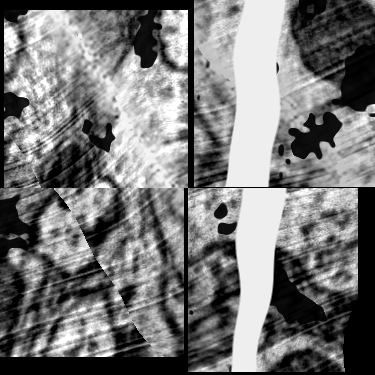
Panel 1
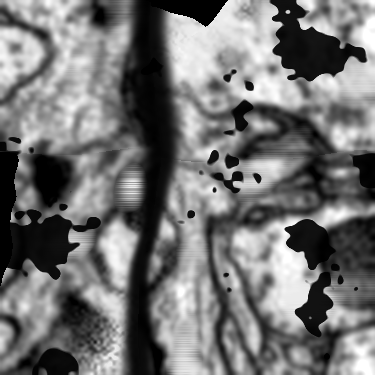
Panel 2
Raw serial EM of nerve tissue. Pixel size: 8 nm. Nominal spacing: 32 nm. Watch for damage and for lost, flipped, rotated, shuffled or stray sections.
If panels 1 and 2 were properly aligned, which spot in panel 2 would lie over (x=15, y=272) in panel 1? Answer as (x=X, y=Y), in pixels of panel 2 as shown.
(x=95, y=309)

